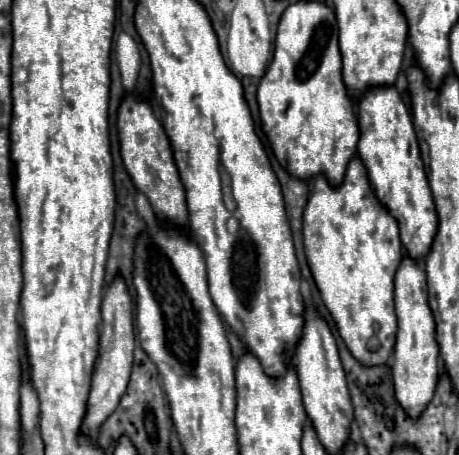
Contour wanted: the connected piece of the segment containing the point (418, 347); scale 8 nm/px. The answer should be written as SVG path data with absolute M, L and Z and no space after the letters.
M403 255L395 275L395 311L399 319L399 331L395 341L393 383L395 397L407 411L407 415L419 415L423 407L435 395L435 383L439 379L439 345L435 339L435 319L427 297L427 279L421 261Z

